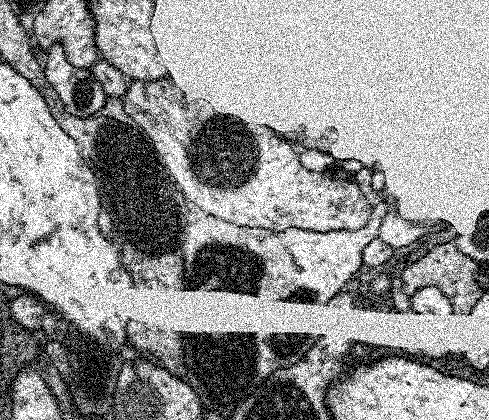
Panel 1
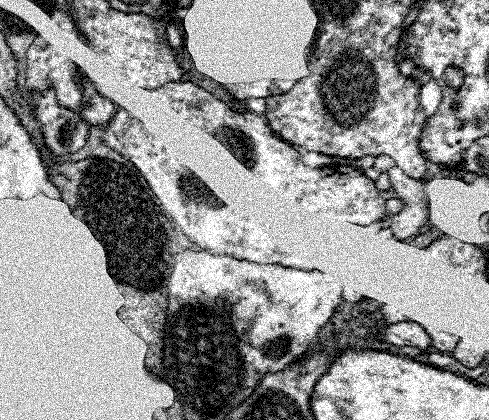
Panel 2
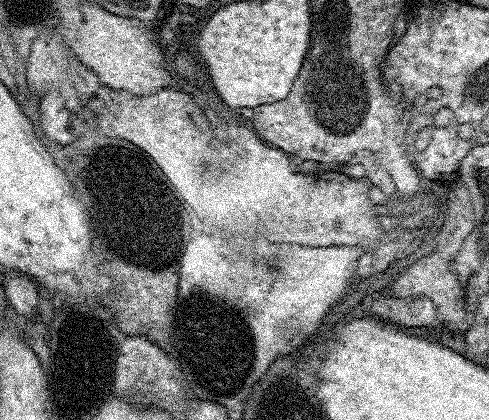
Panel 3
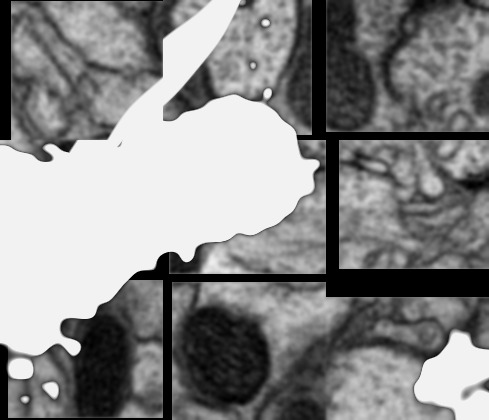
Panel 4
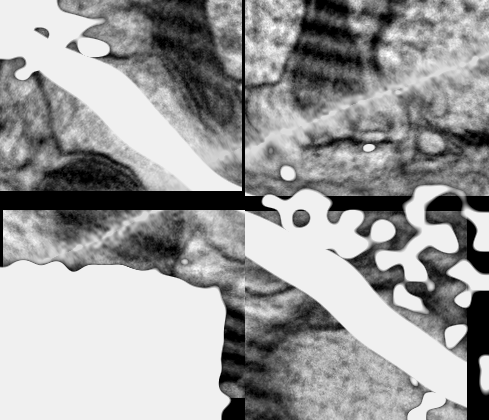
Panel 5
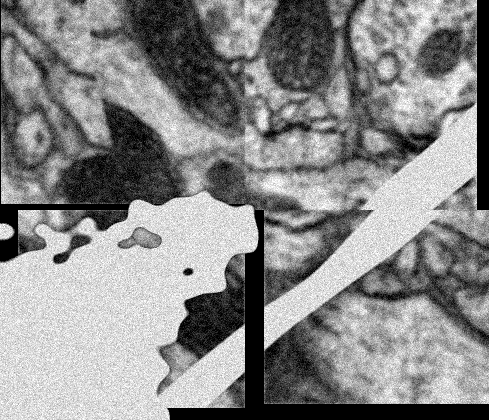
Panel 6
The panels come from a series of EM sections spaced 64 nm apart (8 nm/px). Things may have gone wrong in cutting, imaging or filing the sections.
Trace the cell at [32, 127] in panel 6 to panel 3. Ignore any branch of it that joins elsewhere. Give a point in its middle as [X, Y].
[57, 122]

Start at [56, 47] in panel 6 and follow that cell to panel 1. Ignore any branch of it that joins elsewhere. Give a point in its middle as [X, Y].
[134, 33]

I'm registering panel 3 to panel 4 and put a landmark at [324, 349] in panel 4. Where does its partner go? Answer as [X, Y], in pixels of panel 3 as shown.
[306, 338]

